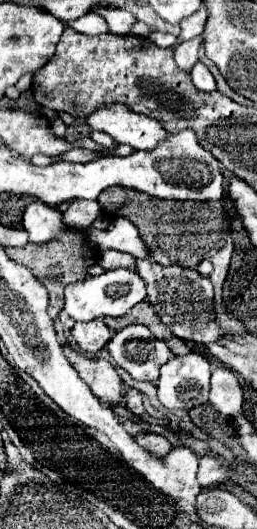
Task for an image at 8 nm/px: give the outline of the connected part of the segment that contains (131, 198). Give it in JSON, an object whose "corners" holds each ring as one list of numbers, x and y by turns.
{"corners":[[111,186,99,194,97,202,109,216,131,218,139,234,143,234,143,240,149,244,151,258,161,266,179,264,187,268,197,268,199,262,213,258,225,246,225,240,231,234,229,216,221,200,175,202,175,200,151,198,149,194,143,194,131,188]]}

